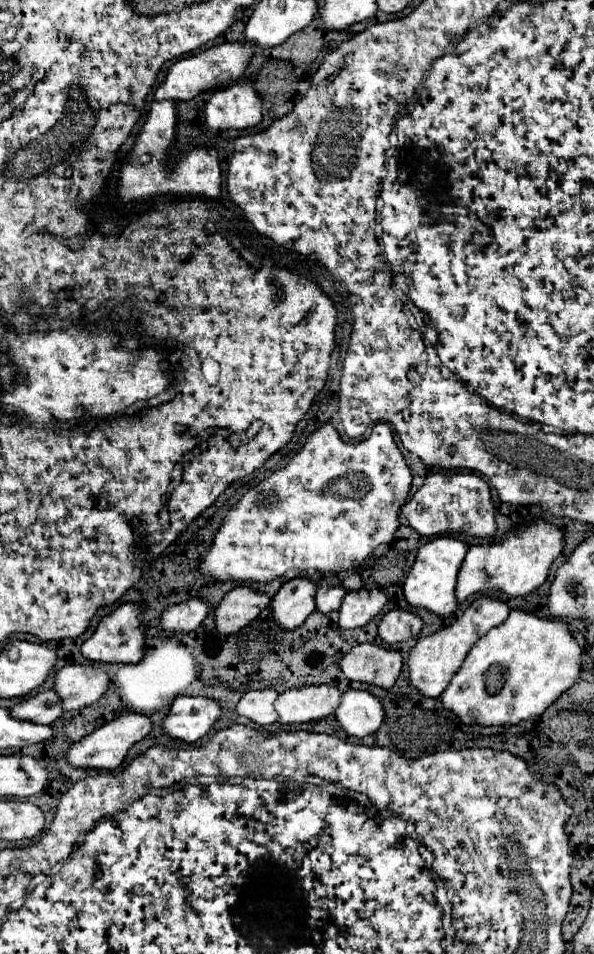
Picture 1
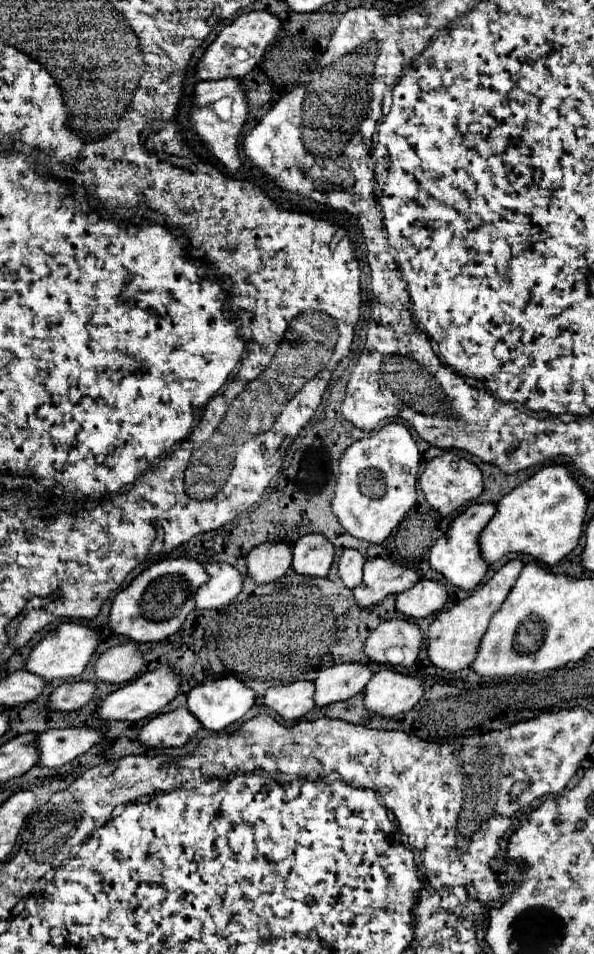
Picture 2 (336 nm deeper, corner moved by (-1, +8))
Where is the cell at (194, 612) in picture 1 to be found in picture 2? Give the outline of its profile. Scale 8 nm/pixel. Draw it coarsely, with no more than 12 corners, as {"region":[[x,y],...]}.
{"region":[[206,564],[210,580],[196,608],[212,610],[240,594],[244,576],[230,564]]}

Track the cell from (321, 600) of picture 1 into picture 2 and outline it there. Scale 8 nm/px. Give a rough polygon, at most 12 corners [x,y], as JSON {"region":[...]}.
{"region":[[344,550],[338,574],[346,588],[362,582],[364,556]]}

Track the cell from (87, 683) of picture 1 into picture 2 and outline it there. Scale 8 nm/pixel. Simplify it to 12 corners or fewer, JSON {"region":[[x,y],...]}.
{"region":[[134,642],[98,656],[96,678],[130,682],[142,668]]}

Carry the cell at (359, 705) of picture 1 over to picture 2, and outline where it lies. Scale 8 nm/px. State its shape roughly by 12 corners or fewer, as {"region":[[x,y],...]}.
{"region":[[386,668],[362,694],[368,712],[392,718],[424,694],[420,680]]}

